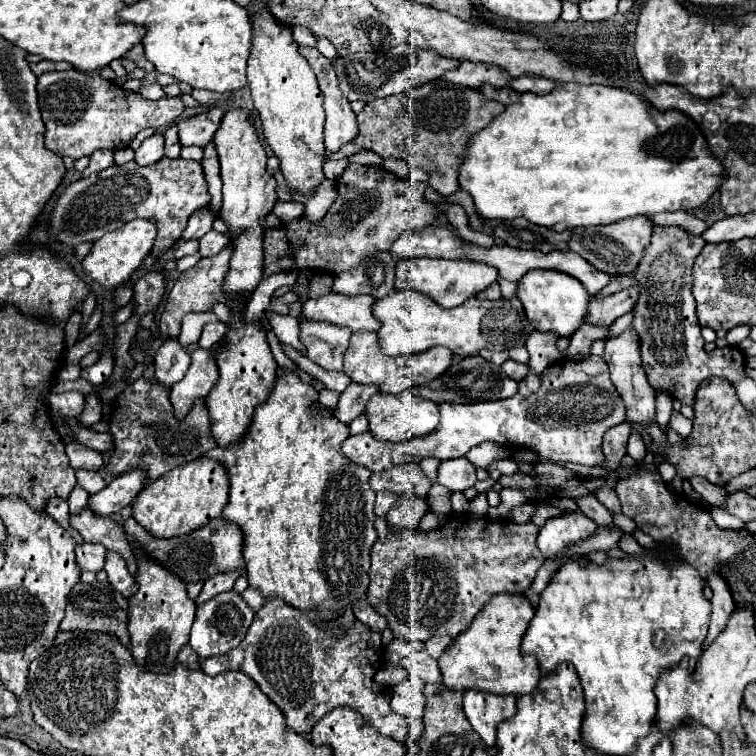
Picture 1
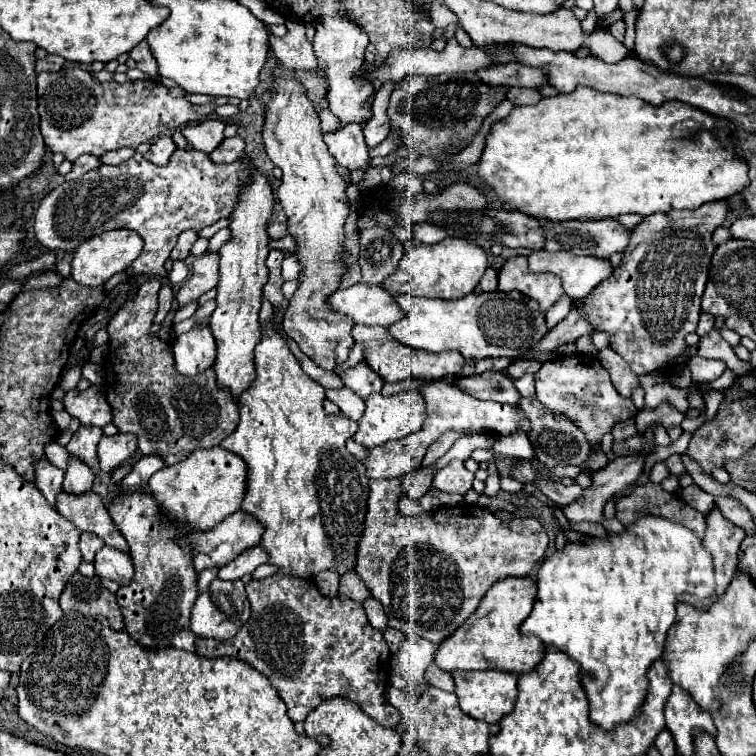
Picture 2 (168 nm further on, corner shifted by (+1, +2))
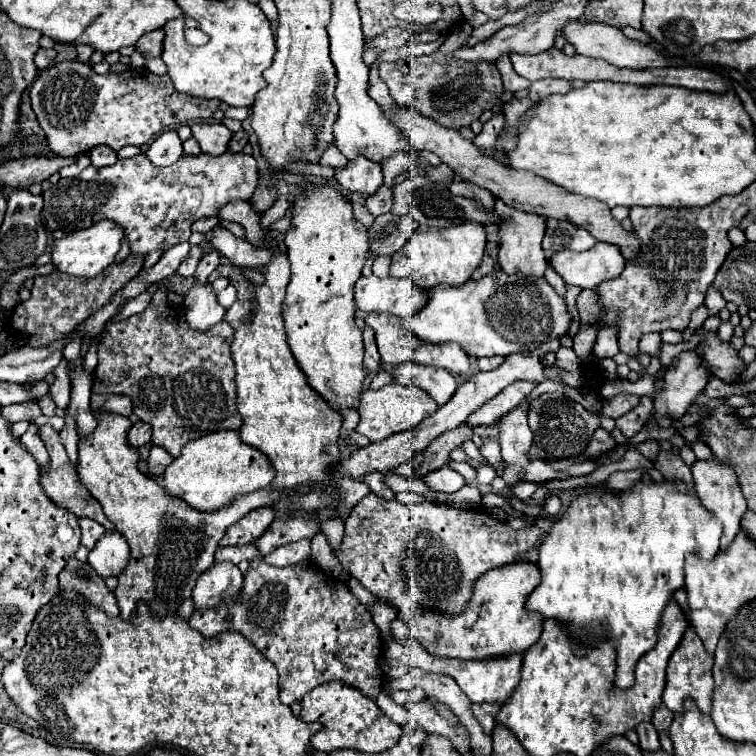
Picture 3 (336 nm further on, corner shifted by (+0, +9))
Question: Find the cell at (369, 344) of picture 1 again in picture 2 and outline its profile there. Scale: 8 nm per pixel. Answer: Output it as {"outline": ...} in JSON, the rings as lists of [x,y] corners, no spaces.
{"outline":[[[354,326],[352,336],[356,342],[364,342],[364,358],[370,364],[370,368],[380,374],[386,382],[400,382],[406,378],[416,378],[416,380],[440,380],[440,378],[454,378],[462,366],[464,366],[464,358],[460,352],[440,352],[440,354],[432,354],[432,352],[424,352],[424,350],[414,350],[410,346],[404,346],[400,342],[396,342],[388,330],[384,326]]]}

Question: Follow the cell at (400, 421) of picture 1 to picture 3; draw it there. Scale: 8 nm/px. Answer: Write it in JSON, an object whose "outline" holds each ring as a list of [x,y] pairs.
{"outline":[[[391,383],[379,391],[367,389],[367,391],[363,391],[361,401],[359,401],[361,421],[357,425],[357,431],[361,435],[365,435],[371,443],[375,443],[375,441],[387,439],[393,433],[415,429],[425,417],[429,417],[435,411],[437,411],[437,403],[429,397],[429,393],[425,393],[423,389],[417,389],[415,385]]]}

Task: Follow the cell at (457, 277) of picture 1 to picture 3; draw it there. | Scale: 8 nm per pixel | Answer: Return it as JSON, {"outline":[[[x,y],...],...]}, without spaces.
{"outline":[[[465,223],[449,229],[417,227],[409,241],[403,245],[391,261],[391,275],[411,279],[421,289],[431,289],[435,285],[459,287],[471,279],[471,273],[481,265],[485,253],[485,229],[479,223]]]}

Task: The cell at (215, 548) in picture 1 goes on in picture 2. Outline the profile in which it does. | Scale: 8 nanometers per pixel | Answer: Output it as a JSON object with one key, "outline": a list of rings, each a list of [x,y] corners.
{"outline":[[[234,512],[230,514],[224,522],[220,522],[216,528],[212,530],[206,530],[206,532],[194,532],[186,538],[182,538],[182,542],[188,542],[192,544],[194,548],[194,566],[196,566],[196,572],[202,572],[206,568],[222,568],[226,566],[228,562],[232,562],[236,556],[240,556],[244,550],[260,544],[262,540],[262,534],[264,534],[264,526],[248,512]]]}

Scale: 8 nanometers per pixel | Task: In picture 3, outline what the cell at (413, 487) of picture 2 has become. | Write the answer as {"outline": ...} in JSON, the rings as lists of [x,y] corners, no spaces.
{"outline":[[[459,425],[453,431],[443,433],[441,437],[437,437],[425,451],[419,451],[413,455],[413,459],[409,459],[409,465],[421,475],[425,477],[427,473],[431,473],[433,469],[439,469],[443,463],[449,461],[449,453],[459,447],[463,441],[471,439],[473,431],[467,425]]]}

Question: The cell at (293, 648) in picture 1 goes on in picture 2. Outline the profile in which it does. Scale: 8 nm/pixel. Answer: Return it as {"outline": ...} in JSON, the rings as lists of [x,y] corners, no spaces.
{"outline":[[[274,574],[262,580],[252,580],[246,586],[246,594],[250,600],[250,620],[236,632],[232,642],[214,642],[212,638],[196,638],[196,652],[206,658],[230,656],[248,662],[252,668],[268,676],[270,684],[278,690],[280,698],[288,708],[288,716],[292,722],[302,722],[308,712],[312,712],[320,702],[342,696],[356,702],[370,718],[376,722],[396,728],[402,720],[402,714],[390,706],[384,698],[388,688],[390,674],[390,650],[384,642],[382,632],[374,630],[366,618],[362,602],[350,600],[346,596],[322,596],[314,584],[314,580],[296,578],[290,574]]]}

